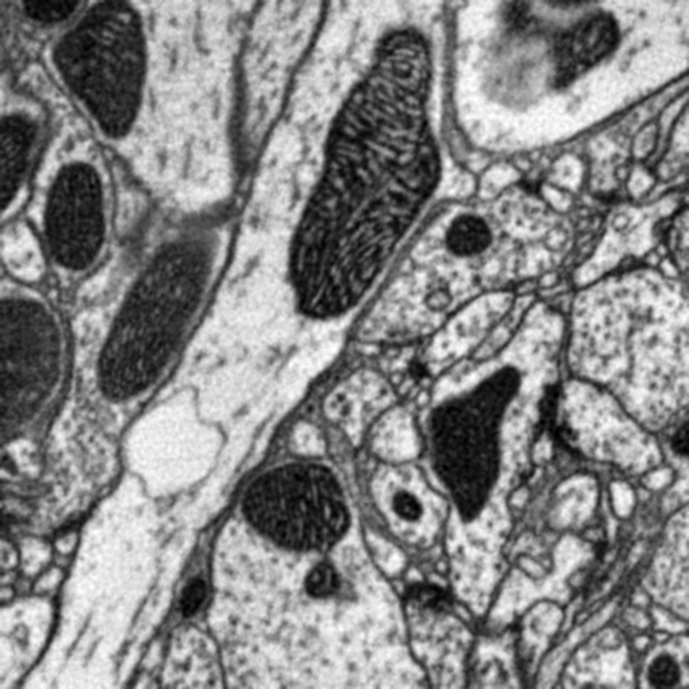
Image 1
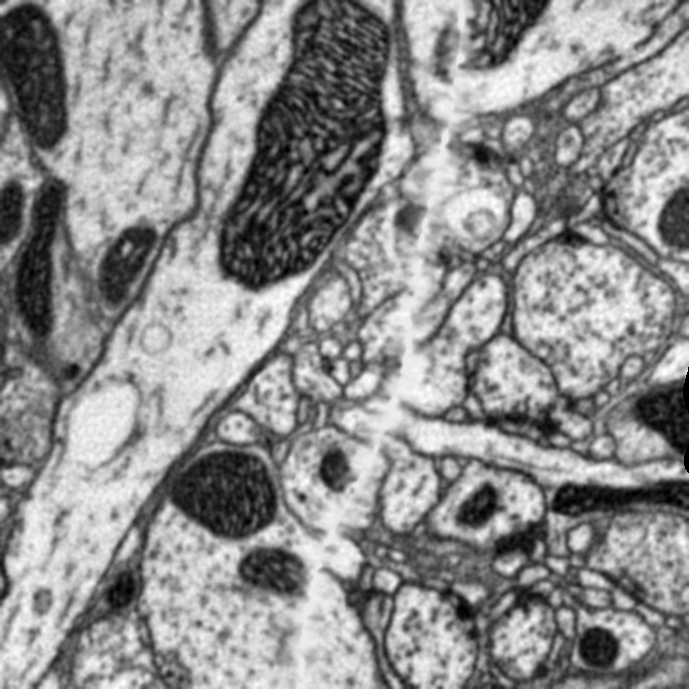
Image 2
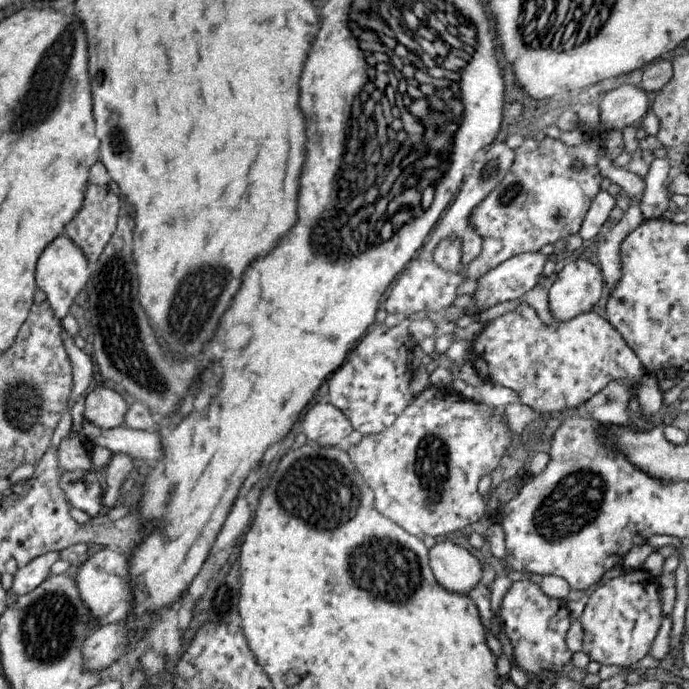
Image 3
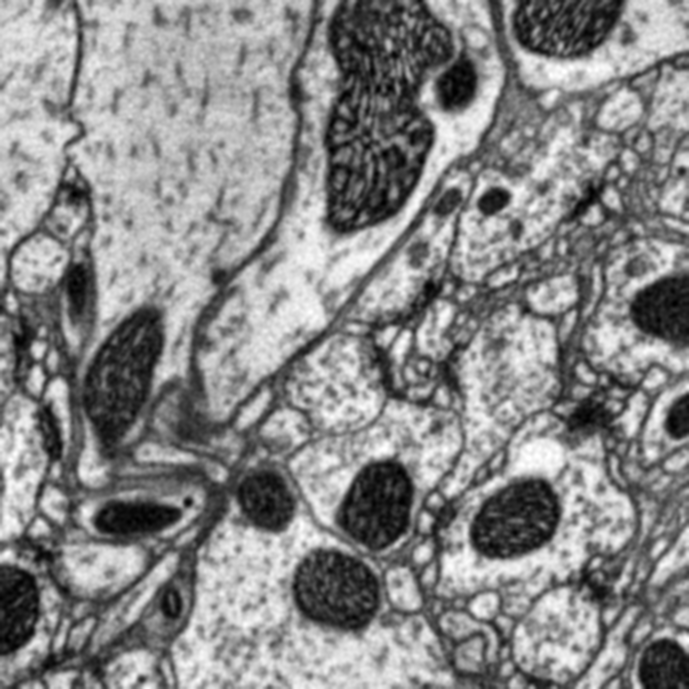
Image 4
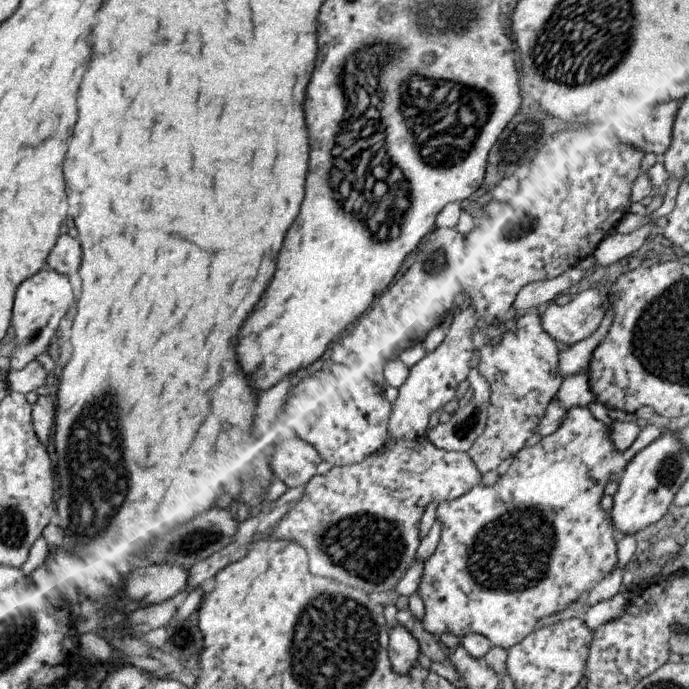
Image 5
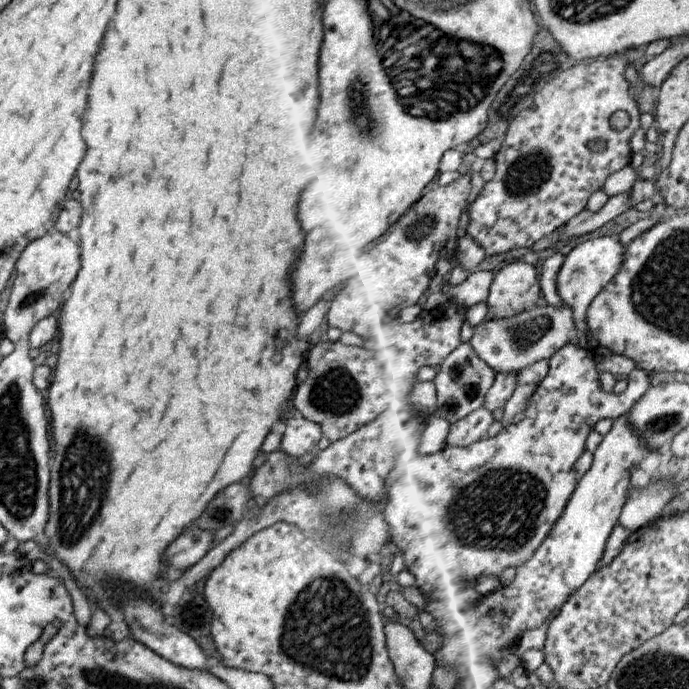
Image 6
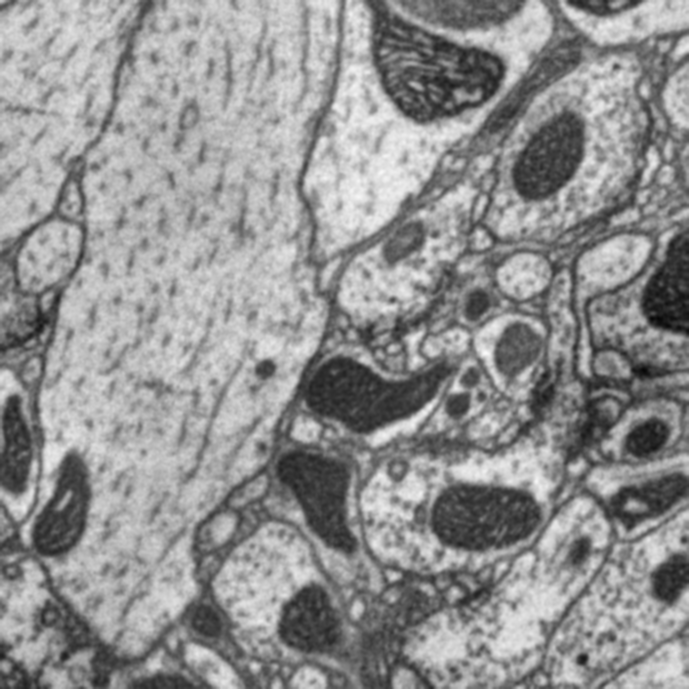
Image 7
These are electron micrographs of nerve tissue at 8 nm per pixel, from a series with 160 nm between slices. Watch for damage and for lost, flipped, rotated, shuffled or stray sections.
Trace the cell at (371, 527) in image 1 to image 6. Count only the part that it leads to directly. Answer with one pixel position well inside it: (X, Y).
(413, 665)

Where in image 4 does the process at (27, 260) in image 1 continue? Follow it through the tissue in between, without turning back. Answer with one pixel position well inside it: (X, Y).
(39, 264)

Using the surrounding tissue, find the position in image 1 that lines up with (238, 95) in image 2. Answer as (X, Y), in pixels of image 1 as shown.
(307, 110)

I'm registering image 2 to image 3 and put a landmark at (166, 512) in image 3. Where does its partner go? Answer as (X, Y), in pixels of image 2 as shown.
(69, 510)

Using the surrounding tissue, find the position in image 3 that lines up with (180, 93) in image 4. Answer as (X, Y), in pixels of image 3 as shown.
(201, 97)

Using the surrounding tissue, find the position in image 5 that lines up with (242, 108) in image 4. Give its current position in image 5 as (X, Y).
(239, 148)

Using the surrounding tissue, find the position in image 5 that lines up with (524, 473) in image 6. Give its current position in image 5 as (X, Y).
(530, 513)

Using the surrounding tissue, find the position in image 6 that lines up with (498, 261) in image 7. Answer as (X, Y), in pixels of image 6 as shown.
(496, 255)

